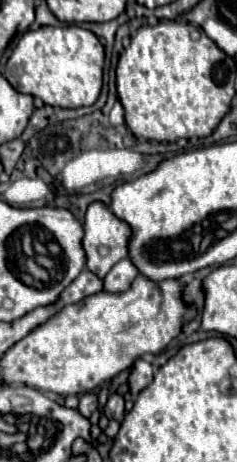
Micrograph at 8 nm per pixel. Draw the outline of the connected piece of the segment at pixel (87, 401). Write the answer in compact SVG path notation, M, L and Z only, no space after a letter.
M85 393L85 395L81 395L79 397L79 407L77 407L77 411L83 415L83 417L91 417L91 413L97 409L97 395L93 395L93 393Z

